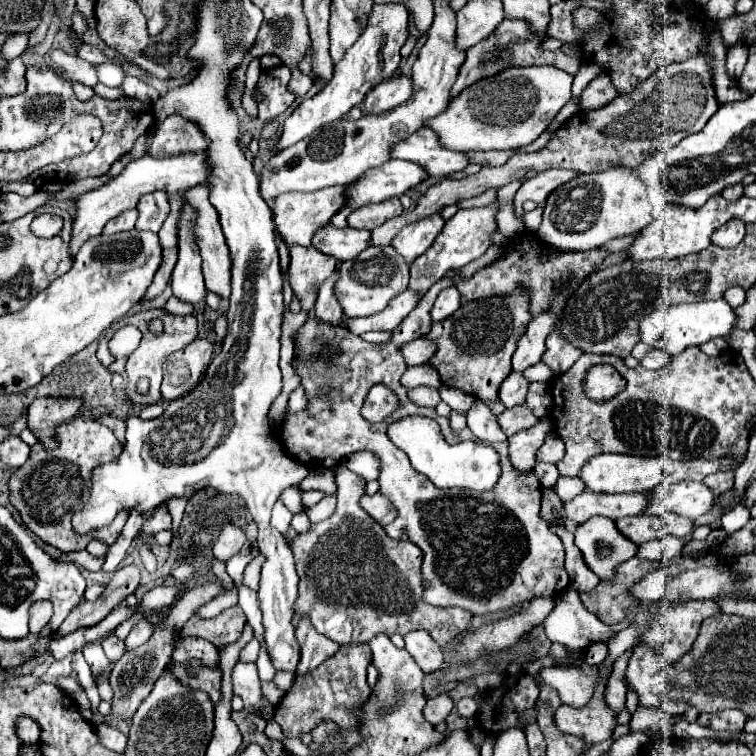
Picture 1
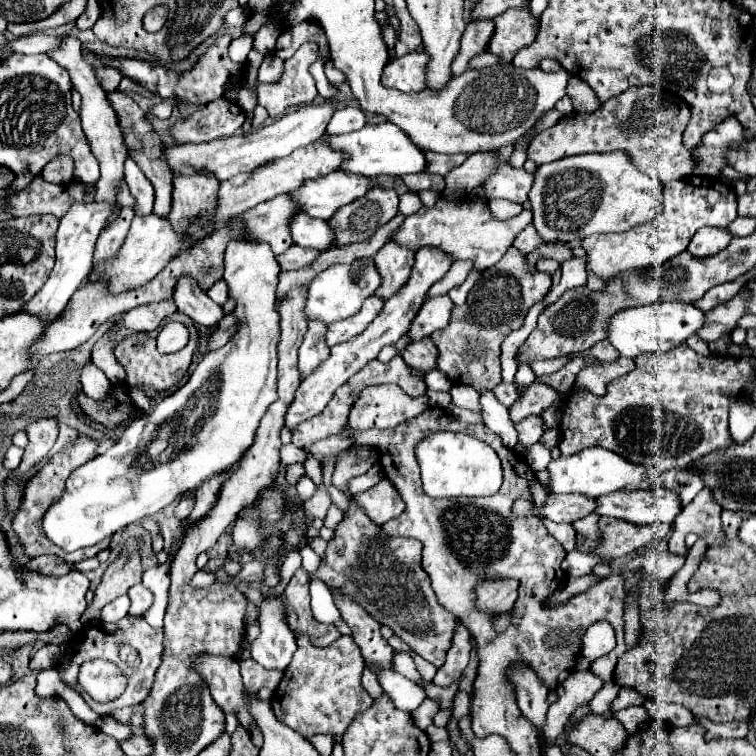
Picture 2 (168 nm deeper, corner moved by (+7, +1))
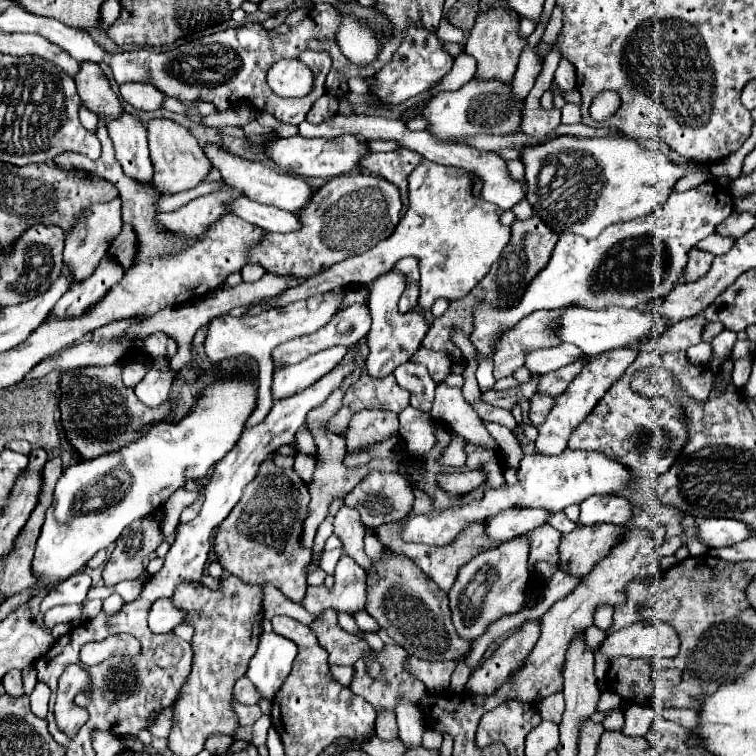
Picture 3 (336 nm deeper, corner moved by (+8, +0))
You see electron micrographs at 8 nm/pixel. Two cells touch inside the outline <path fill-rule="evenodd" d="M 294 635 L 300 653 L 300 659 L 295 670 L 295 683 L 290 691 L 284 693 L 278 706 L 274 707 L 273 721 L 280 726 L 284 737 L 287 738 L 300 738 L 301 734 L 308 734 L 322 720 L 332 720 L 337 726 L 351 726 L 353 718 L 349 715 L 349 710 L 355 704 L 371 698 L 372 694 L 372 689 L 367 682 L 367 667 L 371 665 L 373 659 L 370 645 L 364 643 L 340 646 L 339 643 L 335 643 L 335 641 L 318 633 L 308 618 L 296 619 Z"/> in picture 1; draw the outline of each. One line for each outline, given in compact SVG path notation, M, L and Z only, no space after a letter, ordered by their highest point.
M308 618L296 619L294 635L300 653L295 676L304 676L307 672L313 671L341 647L339 643L318 633Z
M367 643L342 645L332 657L313 671L304 676L295 676L293 687L284 693L272 713L272 719L280 726L284 737L300 738L301 734L308 734L322 720L332 720L337 726L351 726L351 707L371 698L372 689L367 682L367 667L371 665L372 659L372 651Z

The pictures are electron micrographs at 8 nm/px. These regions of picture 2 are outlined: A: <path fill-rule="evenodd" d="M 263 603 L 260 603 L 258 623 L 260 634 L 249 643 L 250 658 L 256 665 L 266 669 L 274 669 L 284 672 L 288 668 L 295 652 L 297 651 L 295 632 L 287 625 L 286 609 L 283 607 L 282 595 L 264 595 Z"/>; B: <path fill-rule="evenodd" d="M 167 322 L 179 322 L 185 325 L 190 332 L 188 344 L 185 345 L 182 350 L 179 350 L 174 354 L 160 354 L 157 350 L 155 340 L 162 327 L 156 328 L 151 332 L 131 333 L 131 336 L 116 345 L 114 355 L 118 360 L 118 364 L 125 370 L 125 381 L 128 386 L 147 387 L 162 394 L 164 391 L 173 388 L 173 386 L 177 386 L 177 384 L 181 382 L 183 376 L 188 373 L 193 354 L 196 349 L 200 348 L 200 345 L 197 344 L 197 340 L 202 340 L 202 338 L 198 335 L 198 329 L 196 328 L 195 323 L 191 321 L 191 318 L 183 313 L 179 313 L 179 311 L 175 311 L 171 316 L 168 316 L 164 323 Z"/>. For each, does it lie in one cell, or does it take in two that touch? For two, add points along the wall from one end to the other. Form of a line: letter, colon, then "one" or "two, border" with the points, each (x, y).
A: one
B: one

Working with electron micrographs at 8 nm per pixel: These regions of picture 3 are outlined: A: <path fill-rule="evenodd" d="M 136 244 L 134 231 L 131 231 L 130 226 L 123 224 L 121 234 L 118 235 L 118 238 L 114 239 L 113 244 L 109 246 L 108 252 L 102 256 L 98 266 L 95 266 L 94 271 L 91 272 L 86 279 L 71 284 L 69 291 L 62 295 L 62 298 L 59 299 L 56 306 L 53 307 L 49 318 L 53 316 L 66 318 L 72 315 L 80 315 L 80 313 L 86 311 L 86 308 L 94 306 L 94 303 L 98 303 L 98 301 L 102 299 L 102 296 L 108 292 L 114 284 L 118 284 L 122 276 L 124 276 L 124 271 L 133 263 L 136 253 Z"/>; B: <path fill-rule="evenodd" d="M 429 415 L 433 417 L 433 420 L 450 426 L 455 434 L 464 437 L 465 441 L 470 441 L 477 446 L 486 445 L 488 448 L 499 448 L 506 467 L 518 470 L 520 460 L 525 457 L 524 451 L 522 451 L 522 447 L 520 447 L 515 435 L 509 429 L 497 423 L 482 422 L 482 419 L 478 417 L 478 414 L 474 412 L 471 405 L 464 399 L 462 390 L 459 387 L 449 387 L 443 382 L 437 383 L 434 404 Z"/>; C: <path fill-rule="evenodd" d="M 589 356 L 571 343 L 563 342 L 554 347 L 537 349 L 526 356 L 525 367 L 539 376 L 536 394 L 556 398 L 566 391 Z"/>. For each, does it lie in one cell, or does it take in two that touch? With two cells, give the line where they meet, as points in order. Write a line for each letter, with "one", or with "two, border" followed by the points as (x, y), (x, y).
A: two, border (106, 252), (110, 253), (125, 269)
B: two, border (483, 422), (483, 426), (497, 447)
C: two, border (583, 354), (575, 361), (539, 376)

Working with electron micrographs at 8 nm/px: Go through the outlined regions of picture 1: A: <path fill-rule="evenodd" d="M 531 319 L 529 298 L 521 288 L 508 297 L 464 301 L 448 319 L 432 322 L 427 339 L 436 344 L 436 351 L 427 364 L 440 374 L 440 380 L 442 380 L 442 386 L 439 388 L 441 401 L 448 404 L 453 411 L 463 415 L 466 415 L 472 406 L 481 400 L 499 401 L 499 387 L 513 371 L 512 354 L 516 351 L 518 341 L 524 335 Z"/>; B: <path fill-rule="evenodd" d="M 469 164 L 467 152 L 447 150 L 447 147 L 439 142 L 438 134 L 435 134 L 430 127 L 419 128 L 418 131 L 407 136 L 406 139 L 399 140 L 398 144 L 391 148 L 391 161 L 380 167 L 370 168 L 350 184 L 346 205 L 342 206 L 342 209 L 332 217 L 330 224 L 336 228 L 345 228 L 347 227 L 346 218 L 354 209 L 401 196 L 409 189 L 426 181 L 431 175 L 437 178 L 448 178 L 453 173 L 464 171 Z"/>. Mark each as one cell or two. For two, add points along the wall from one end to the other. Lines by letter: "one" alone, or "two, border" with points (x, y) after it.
A: two, border (442, 386), (458, 388), (479, 400)
B: two, border (391, 160), (397, 158), (415, 162), (430, 175)

